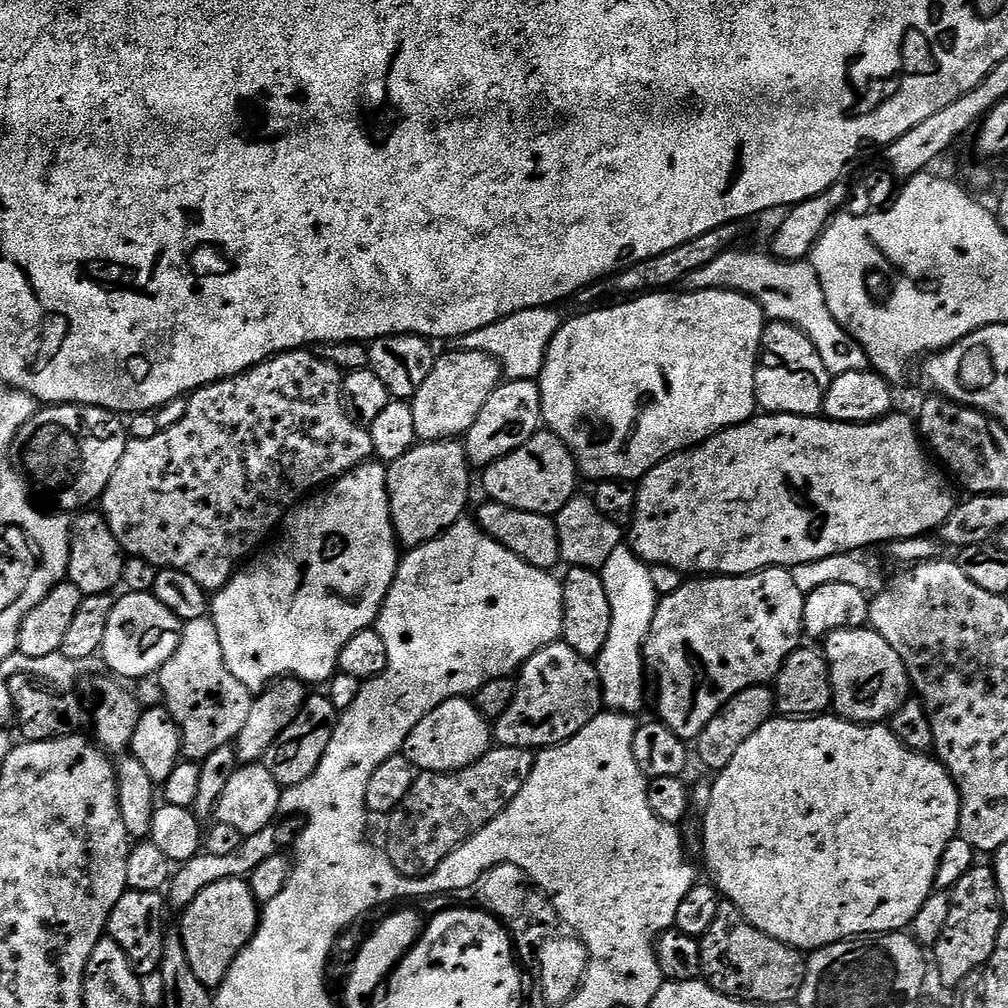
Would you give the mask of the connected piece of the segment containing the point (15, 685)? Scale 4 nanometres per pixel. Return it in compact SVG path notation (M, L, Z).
M17 674L8 677L10 698L16 707L14 717L15 727L20 727L20 732L25 741L46 742L57 740L63 736L75 736L83 733L84 723L89 723L90 712L84 709L80 696L71 692L67 683L51 680L45 676L31 676L30 674Z

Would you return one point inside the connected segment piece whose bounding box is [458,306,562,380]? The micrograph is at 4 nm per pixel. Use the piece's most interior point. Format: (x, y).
(519, 342)

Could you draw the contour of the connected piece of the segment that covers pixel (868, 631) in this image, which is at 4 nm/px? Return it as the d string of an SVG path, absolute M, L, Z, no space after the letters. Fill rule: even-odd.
M871 627L840 628L830 633L823 644L824 658L832 670L832 702L843 719L854 720L858 724L884 722L896 713L898 706L910 699L910 681L902 658L898 658L894 646L890 646L890 642L872 631Z

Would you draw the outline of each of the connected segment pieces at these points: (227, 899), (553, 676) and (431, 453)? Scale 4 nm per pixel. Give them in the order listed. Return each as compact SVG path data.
M244 878L223 880L222 882L214 882L214 886L206 886L206 890L202 890L202 894L198 894L198 898L194 898L194 902L190 902L190 906L183 909L181 916L184 917L180 920L178 931L185 946L187 961L191 969L194 970L195 977L199 982L202 982L203 986L211 990L220 987L220 983L226 978L234 958L238 958L241 950L254 938L256 928L260 925L260 913L261 909L256 903L252 887Z
M563 642L548 644L529 660L525 660L524 665L518 669L515 682L516 693L514 702L510 702L510 710L506 710L506 714L494 721L494 740L497 745L522 746L533 750L550 748L553 744L577 736L602 711L604 695L600 689L600 675L596 673L595 663Z
M459 439L430 440L417 443L415 448L391 461L388 469L388 501L397 541L405 549L422 546L447 532L465 515L468 491L472 480L468 477L470 465L463 443Z

